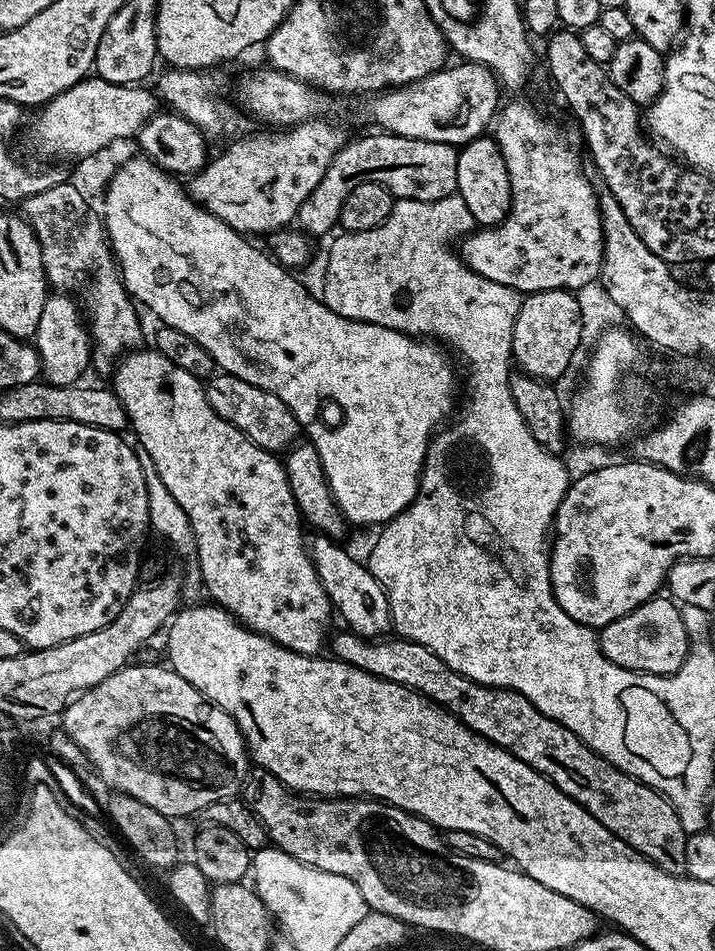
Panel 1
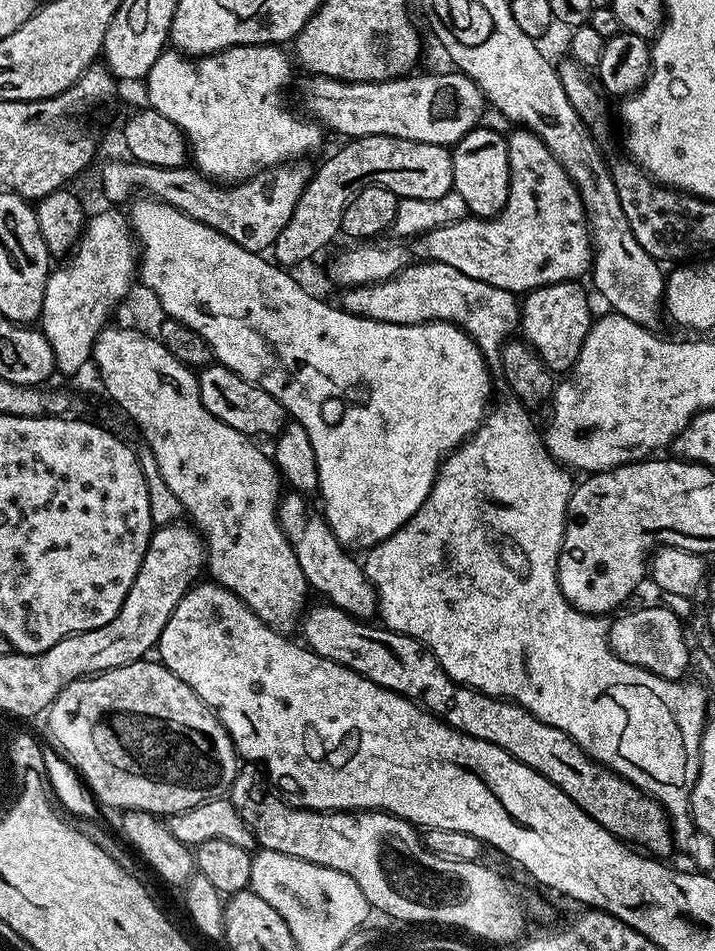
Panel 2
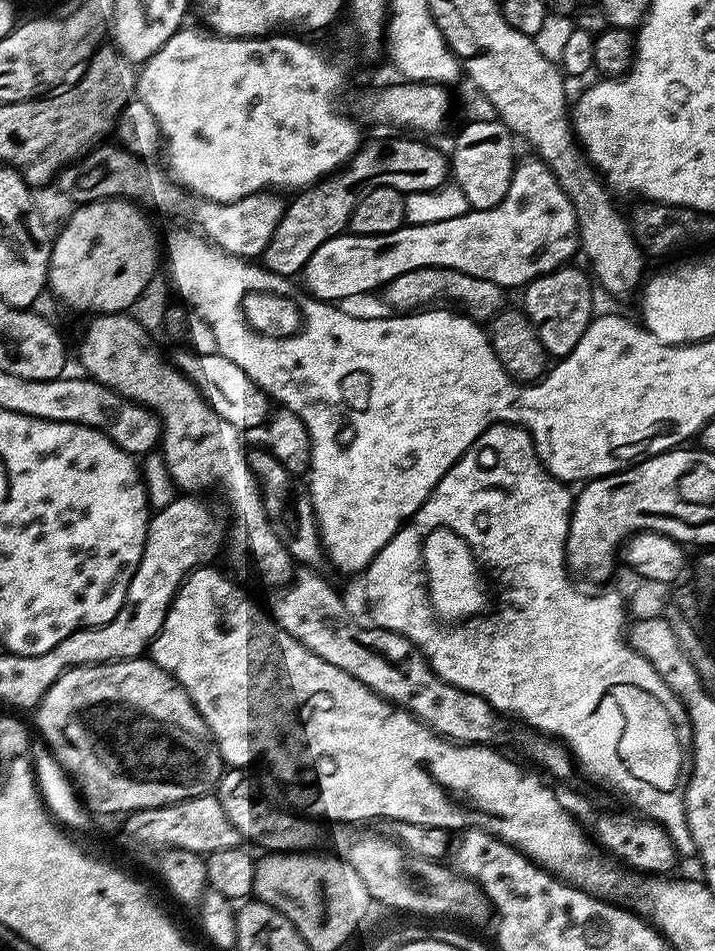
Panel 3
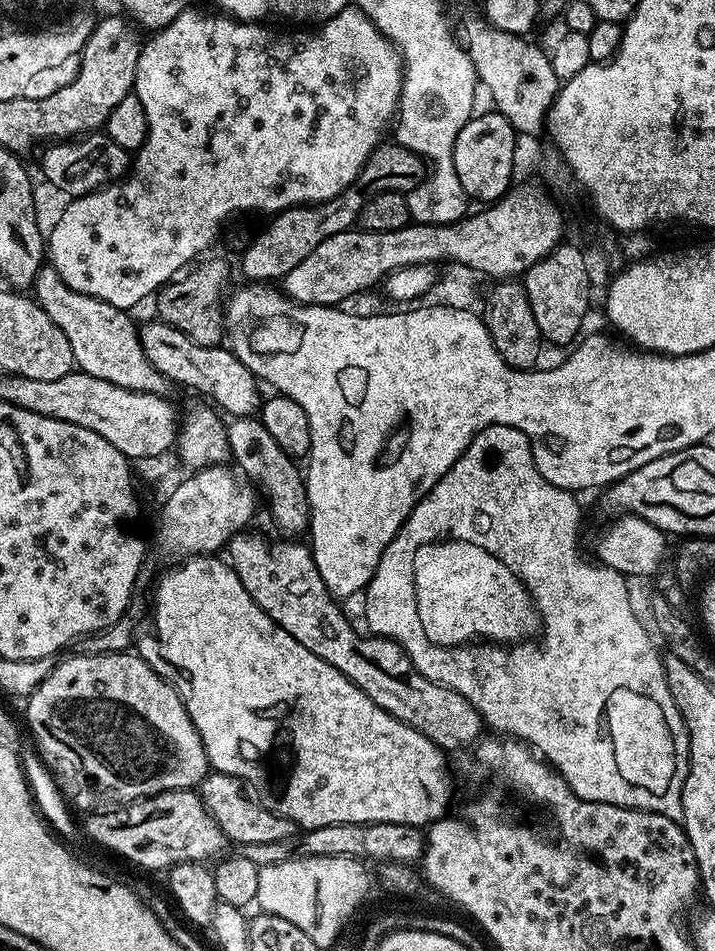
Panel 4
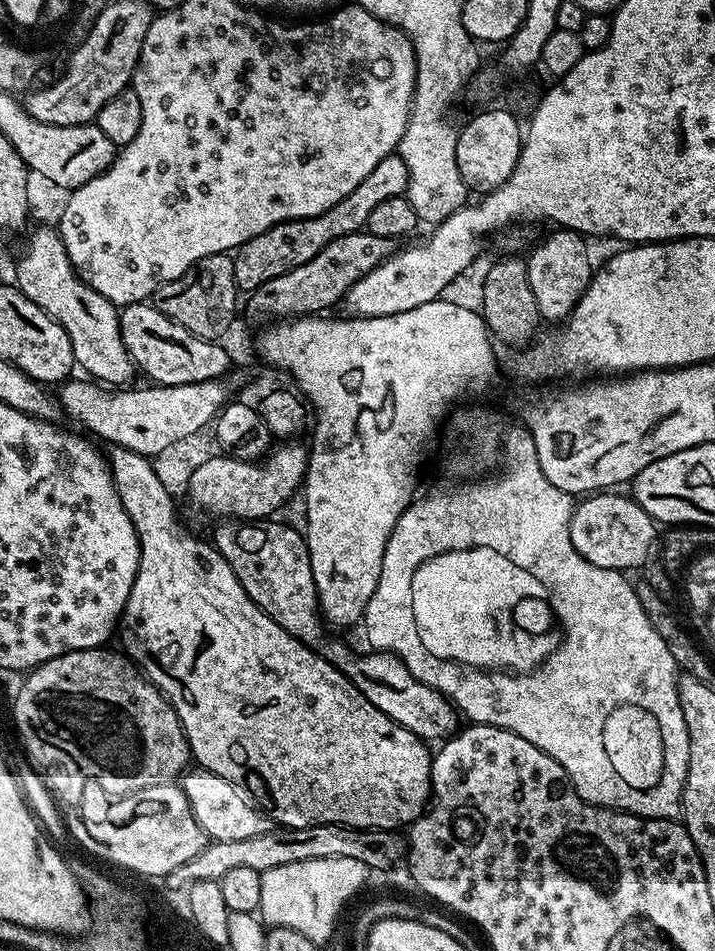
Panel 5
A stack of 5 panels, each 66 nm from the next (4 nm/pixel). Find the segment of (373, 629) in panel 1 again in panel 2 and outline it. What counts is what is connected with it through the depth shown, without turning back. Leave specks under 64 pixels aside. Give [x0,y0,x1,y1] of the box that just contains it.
[278,491,377,621]

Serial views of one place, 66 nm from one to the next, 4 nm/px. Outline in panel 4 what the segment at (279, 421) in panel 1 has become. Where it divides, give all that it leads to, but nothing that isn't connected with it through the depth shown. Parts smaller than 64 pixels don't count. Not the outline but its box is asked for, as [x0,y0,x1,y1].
[139,322,262,417]

